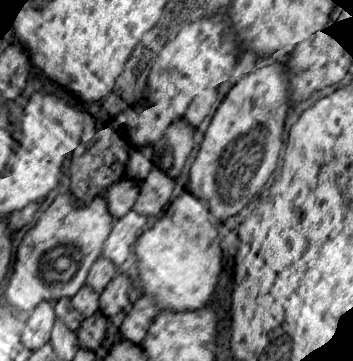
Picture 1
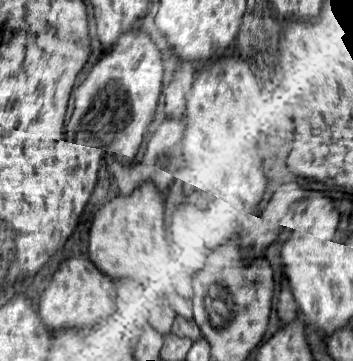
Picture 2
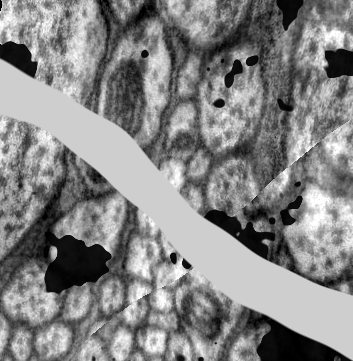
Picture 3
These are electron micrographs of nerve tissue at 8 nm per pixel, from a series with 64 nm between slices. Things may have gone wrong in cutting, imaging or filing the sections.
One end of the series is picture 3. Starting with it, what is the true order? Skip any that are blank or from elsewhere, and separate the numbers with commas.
3, 1, 2

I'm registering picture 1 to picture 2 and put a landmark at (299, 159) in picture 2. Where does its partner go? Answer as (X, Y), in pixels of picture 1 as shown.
(100, 87)

